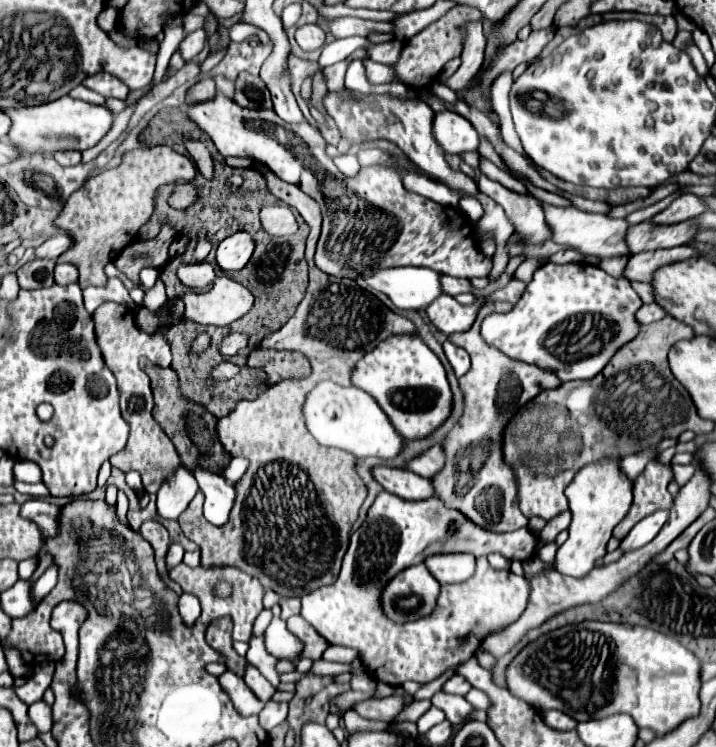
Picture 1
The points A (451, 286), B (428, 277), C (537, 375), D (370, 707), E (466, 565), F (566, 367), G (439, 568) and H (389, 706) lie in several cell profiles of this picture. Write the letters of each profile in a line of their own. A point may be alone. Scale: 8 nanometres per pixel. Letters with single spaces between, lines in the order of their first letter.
A
B
C
D H
E G
F

